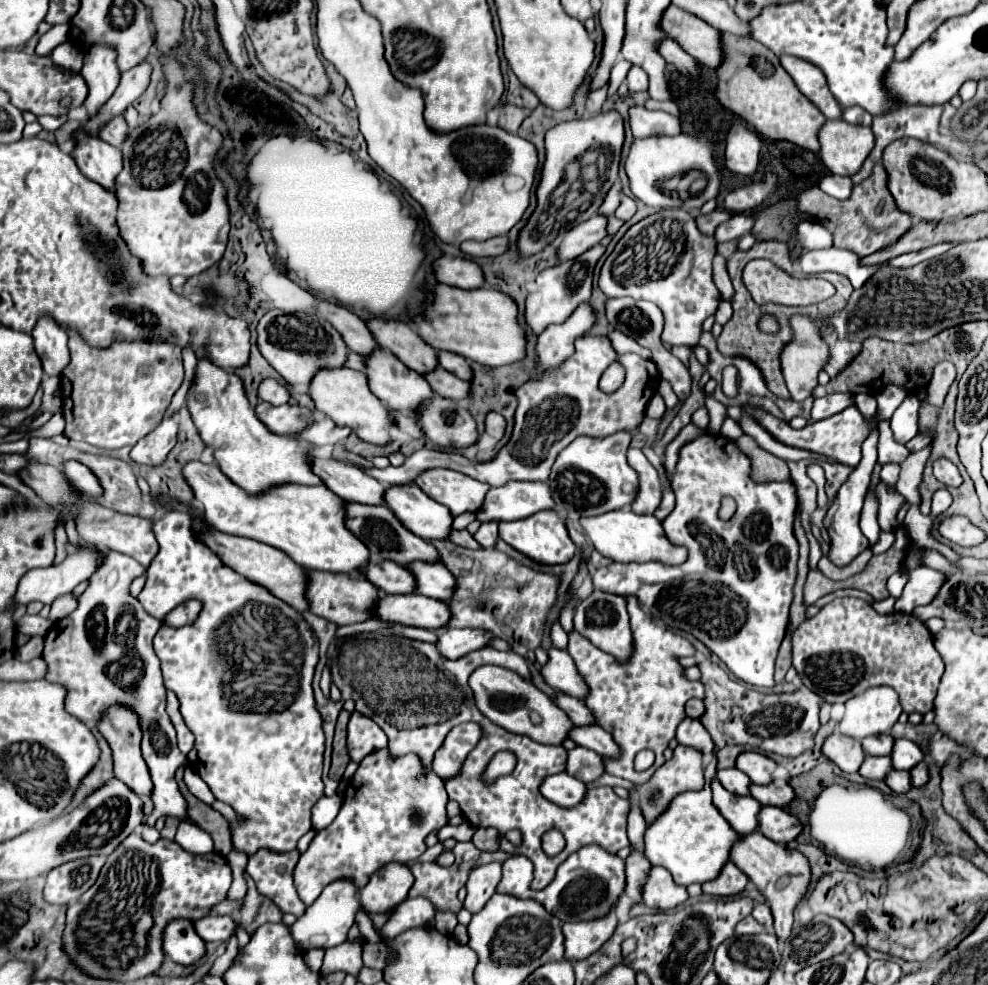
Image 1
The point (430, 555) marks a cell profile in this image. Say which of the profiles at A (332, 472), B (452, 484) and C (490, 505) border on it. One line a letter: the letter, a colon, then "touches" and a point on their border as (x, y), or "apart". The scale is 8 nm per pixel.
A: touches (366, 504)
B: apart
C: apart

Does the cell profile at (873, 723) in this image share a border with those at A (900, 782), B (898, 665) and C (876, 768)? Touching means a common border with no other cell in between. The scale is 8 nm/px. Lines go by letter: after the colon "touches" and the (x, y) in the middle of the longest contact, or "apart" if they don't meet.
A: apart
B: touches (876, 686)
C: apart

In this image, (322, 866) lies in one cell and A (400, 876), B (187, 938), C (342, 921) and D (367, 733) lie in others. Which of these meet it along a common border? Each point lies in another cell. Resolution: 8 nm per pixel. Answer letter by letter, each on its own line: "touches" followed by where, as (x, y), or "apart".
A: touches (379, 870)
B: apart
C: touches (331, 883)
D: touches (370, 753)

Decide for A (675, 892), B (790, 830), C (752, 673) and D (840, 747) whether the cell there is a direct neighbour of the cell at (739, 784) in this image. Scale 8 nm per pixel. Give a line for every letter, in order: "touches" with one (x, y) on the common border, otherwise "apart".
A: apart
B: apart
C: apart
D: apart

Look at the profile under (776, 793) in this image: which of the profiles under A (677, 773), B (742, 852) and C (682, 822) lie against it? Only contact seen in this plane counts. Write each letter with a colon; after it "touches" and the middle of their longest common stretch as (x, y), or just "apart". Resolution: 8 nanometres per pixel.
A: apart
B: apart
C: apart

